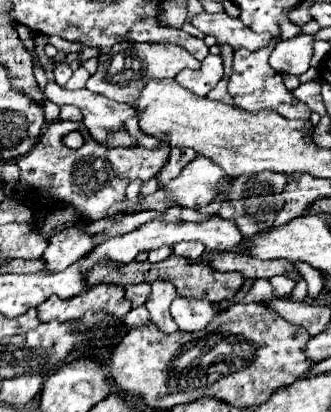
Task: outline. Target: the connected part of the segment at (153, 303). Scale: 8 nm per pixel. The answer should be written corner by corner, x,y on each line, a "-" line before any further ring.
156,280
156,282
150,282
150,286
152,286
152,292
150,292
150,298
146,300
150,320
154,320
156,326
166,334
176,332
178,326
174,324
174,320
170,316
170,310
168,310
170,302
176,298
174,284
164,282
164,280

